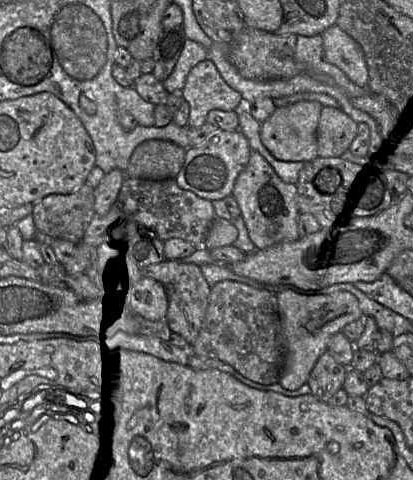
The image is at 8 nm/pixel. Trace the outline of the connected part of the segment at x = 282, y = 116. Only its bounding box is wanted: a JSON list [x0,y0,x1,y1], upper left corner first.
[261,101,322,163]

